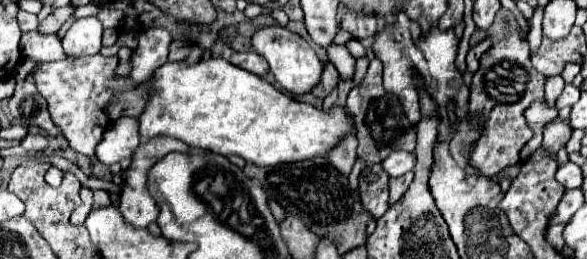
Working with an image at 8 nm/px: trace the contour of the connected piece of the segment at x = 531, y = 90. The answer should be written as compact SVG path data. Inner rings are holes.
M519 28L507 32L507 36L503 40L499 40L497 44L493 44L479 60L479 70L473 74L473 82L471 82L471 98L469 98L469 122L471 124L483 124L483 134L479 136L479 140L473 142L471 146L471 166L481 174L481 176L493 176L499 170L503 170L509 164L519 162L519 150L525 146L527 140L533 138L533 130L527 124L525 118L525 110L535 102L535 100L543 100L543 84L545 84L545 76L539 74L533 66L531 66L531 56L529 56L529 46L527 42L523 42L519 38Z

